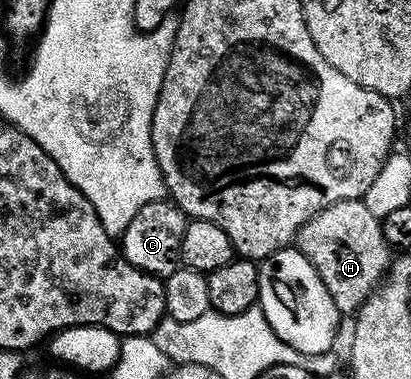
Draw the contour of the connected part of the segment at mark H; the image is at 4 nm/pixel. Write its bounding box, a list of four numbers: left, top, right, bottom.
[296,199,392,315]

